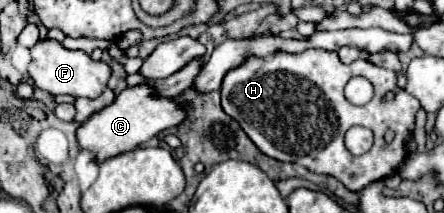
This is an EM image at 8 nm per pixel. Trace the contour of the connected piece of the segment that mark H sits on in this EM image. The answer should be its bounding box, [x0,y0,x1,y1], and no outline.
[220,48,420,192]

